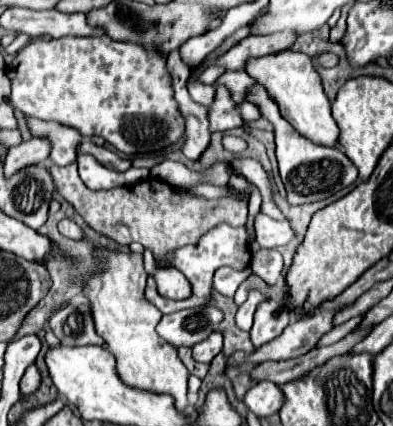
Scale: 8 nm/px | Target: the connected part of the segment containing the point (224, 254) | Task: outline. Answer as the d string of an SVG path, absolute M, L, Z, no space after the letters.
M217 225L213 227L211 231L207 231L197 247L191 245L191 247L181 247L173 253L167 255L171 265L177 267L193 285L193 295L189 299L183 299L183 301L175 301L175 299L167 299L167 297L161 297L157 287L155 287L155 279L149 277L147 279L147 289L145 289L145 297L161 311L161 313L175 313L175 311L181 311L185 307L197 307L197 305L205 305L207 299L209 299L209 289L211 289L211 279L213 279L213 273L221 267L221 265L229 265L229 267L235 267L235 269L245 269L247 263L249 263L249 247L247 247L247 231L245 227L229 227L229 225Z

